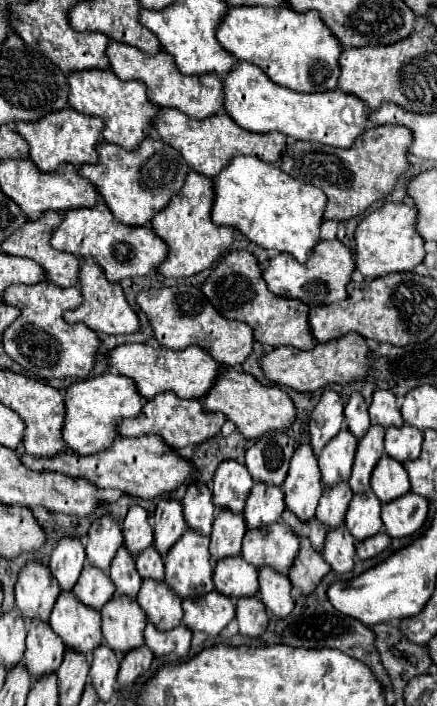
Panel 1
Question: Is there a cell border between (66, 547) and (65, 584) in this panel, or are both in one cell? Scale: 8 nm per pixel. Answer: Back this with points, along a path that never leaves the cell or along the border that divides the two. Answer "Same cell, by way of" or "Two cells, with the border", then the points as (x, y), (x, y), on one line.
Same cell, by way of (70, 561)

